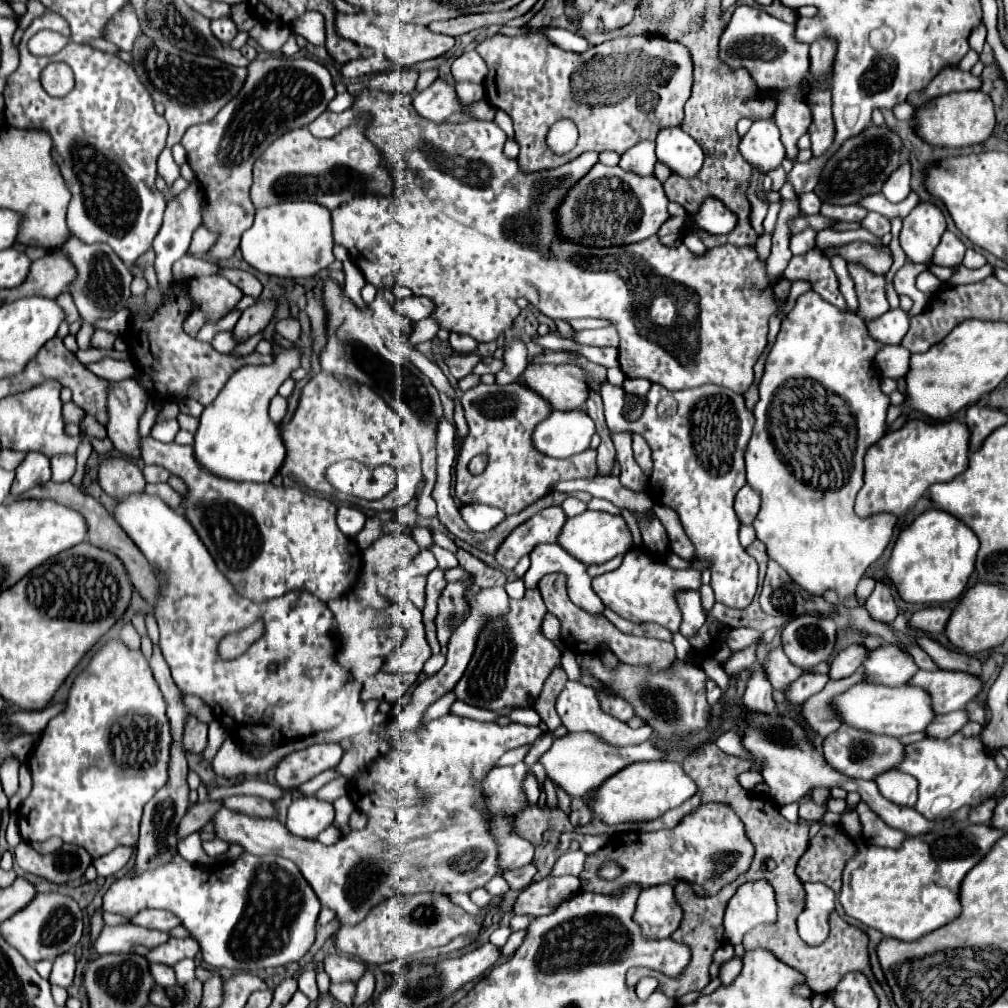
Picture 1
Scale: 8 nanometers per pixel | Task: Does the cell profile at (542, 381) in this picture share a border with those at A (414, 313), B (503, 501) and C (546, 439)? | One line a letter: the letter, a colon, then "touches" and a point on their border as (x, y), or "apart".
A: apart
B: touches (536, 393)
C: touches (567, 410)

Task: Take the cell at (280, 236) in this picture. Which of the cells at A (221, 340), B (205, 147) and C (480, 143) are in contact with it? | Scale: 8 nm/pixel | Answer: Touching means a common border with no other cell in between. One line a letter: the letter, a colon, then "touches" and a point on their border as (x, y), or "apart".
A: apart
B: touches (247, 229)
C: touches (331, 227)

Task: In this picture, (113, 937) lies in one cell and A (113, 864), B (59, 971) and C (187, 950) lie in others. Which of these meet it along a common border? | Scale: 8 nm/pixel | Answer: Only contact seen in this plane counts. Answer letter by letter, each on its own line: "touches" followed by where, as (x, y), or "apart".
A: apart
B: apart
C: touches (162, 944)

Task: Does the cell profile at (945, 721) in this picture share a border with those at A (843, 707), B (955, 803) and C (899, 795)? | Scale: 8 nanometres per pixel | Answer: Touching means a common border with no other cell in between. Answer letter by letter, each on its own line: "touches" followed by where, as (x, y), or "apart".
A: touches (929, 723)
B: touches (942, 739)
C: apart

